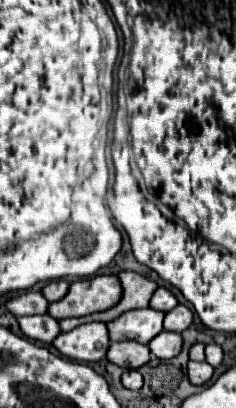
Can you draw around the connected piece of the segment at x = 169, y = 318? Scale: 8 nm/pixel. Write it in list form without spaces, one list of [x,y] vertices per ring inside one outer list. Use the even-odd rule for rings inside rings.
[[[177,306],[165,314],[163,328],[171,332],[183,332],[193,324],[193,312],[187,306]]]

